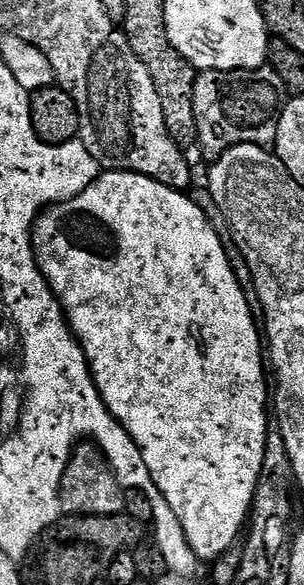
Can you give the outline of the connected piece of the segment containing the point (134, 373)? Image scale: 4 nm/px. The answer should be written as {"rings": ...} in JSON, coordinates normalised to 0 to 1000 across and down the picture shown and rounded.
{"rings":[[[349,292],[286,320],[266,333],[240,344],[201,344],[194,350],[168,350],[138,359],[125,371],[112,376],[112,439],[125,446],[125,462],[145,470],[145,477],[161,484],[164,496],[178,499],[194,518],[204,520],[204,533],[217,538],[217,547],[230,552],[230,562],[243,568],[257,585],[270,588],[270,598],[283,609],[283,619],[296,622],[296,638],[309,643],[309,653],[322,663],[322,674],[336,677],[339,689],[355,696],[362,708],[395,721],[408,730],[408,737],[421,737],[457,768],[470,774],[474,791],[487,798],[487,805],[510,822],[513,832],[536,843],[539,853],[553,856],[553,865],[566,867],[579,877],[582,887],[602,896],[605,913],[615,916],[618,928],[638,938],[638,950],[658,961],[681,959],[701,962],[720,952],[747,950],[760,944],[757,938],[770,932],[770,923],[783,916],[799,916],[803,906],[816,897],[816,885],[826,882],[836,868],[836,841],[842,839],[842,826],[855,819],[855,798],[868,791],[868,764],[875,762],[875,742],[882,738],[882,725],[875,726],[875,692],[882,699],[882,672],[875,679],[875,631],[882,638],[882,624],[868,615],[868,576],[855,568],[852,550],[836,549],[829,532],[816,521],[809,509],[809,494],[783,480],[783,472],[770,467],[770,458],[757,448],[757,438],[743,434],[743,419],[737,407],[697,388],[697,381],[671,368],[671,361],[641,347],[635,335],[615,333],[602,325],[569,323],[539,313],[513,313],[513,306],[487,306],[457,296],[405,296],[398,292]]]}

